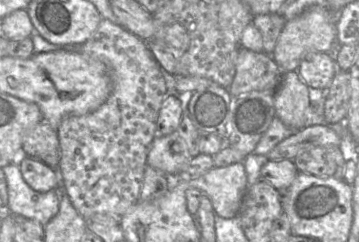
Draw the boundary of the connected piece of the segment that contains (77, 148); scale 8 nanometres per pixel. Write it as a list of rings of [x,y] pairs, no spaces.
[[[104,18],[85,43],[66,44],[62,50],[102,60],[110,71],[111,93],[96,111],[66,117],[59,124],[61,186],[83,218],[106,214],[119,221],[140,200],[147,154],[156,137],[159,109],[169,94],[168,83],[147,42]]]

